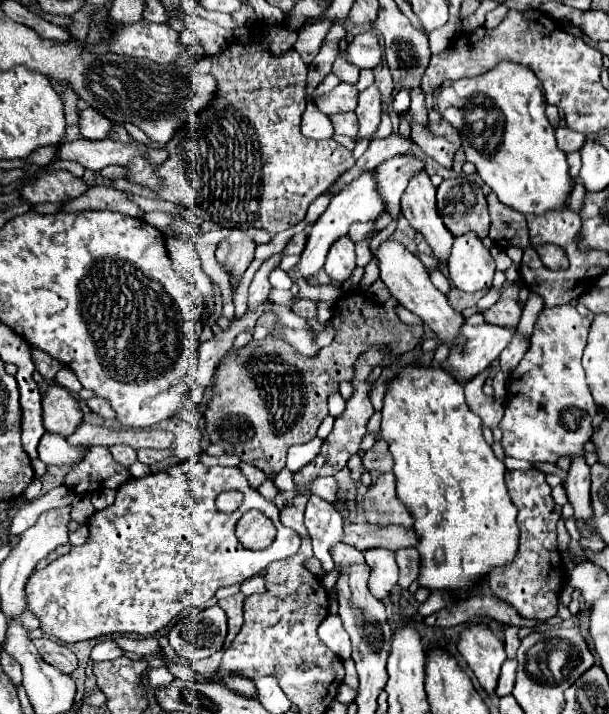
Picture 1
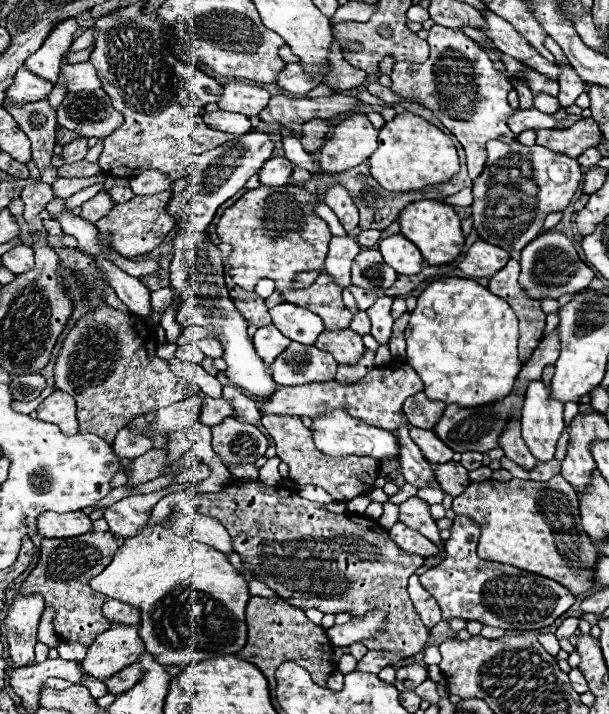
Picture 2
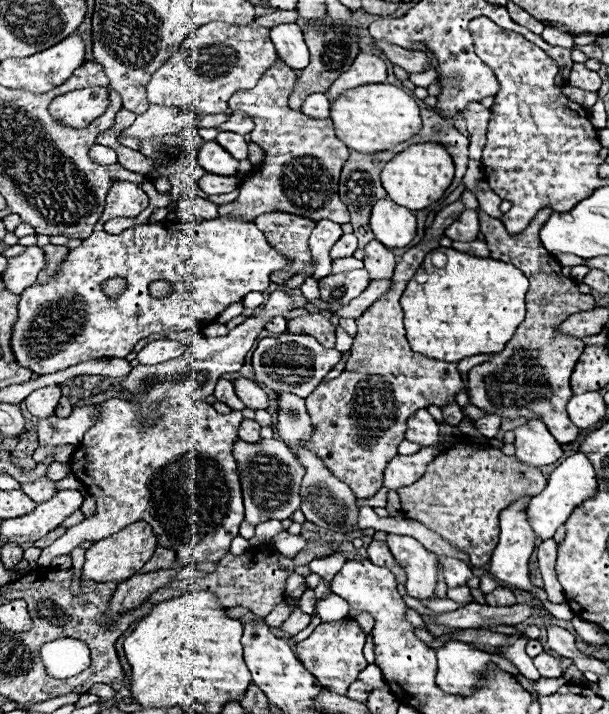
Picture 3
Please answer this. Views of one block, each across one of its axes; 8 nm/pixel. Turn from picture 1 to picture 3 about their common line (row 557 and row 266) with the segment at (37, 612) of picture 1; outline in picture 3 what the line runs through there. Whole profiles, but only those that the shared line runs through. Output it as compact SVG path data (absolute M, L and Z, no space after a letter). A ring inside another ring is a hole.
M116 182L108 196L106 208L100 216L90 238L82 240L80 246L68 252L66 260L60 266L60 272L44 286L32 284L24 290L22 300L18 304L18 320L12 334L12 350L16 360L32 370L34 374L52 374L58 370L66 370L86 360L94 358L124 358L132 352L134 344L150 334L160 332L184 332L196 326L204 328L212 324L220 312L224 312L230 304L242 300L248 292L264 292L270 286L270 274L276 270L284 270L292 264L290 258L280 254L276 248L268 244L264 234L256 228L254 222L248 222L242 216L218 216L202 222L164 222L164 224L142 224L132 226L120 234L108 234L104 230L106 220L118 216L138 216L148 206L148 196L132 182ZM108 278L124 278L128 282L124 294L116 300L110 300L100 284ZM152 280L168 280L174 284L174 292L166 300L156 300L148 294L148 286Z

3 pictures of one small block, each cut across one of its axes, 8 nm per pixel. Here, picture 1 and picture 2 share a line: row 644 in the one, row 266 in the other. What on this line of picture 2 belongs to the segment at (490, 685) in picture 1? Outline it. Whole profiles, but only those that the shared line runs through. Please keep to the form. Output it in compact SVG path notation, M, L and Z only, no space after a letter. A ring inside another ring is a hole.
M474 242L464 256L464 260L458 264L458 268L468 274L470 278L490 278L494 276L504 264L510 260L510 254L502 248L488 244L488 242Z

